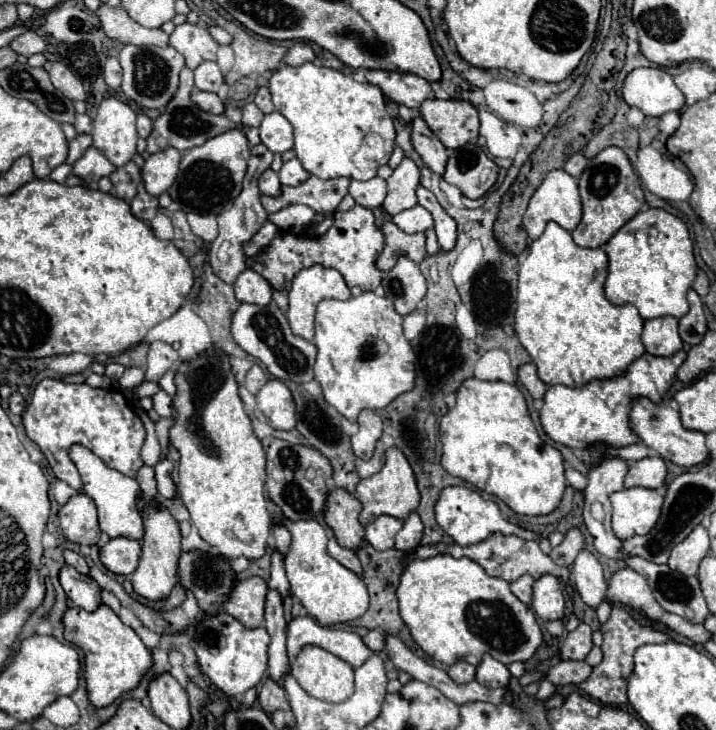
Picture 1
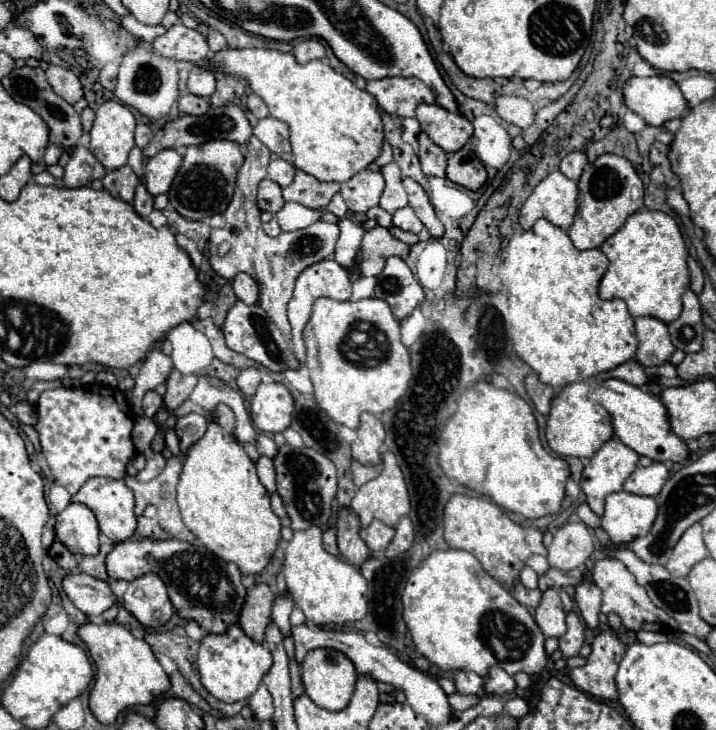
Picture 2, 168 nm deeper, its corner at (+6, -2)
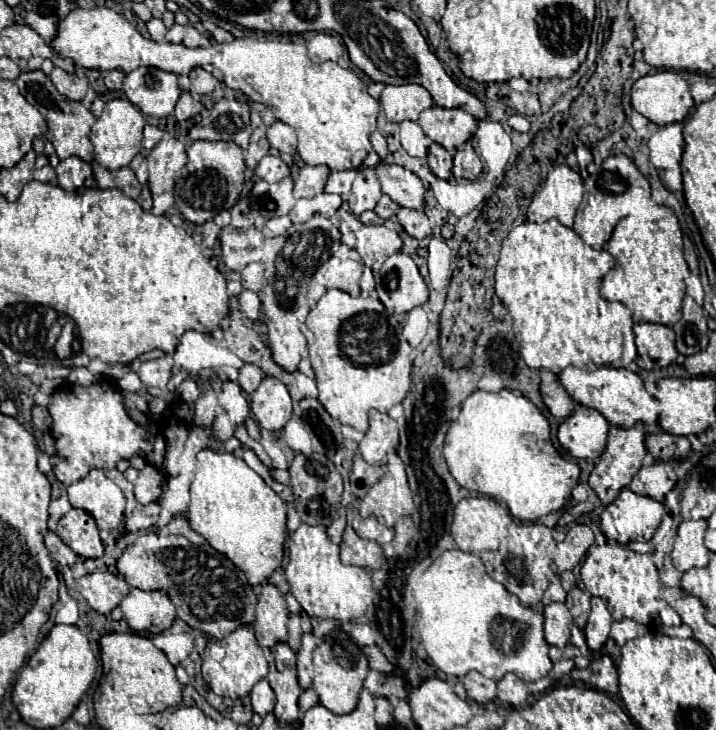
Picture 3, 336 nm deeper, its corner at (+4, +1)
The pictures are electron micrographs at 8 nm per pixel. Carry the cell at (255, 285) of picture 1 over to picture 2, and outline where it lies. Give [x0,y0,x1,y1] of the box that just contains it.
[233,274,259,304]

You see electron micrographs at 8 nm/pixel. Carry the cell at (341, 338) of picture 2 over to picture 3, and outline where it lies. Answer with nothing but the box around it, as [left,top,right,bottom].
[303,289,411,433]

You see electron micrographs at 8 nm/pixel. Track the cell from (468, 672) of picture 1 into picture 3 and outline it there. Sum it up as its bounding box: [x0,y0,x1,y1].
[463,673,497,705]

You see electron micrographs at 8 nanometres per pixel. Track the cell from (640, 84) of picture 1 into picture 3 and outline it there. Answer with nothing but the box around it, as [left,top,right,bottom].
[631,71,693,125]

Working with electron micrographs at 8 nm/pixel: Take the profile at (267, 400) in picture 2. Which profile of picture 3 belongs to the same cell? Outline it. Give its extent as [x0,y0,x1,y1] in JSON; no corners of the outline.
[251,377,293,431]

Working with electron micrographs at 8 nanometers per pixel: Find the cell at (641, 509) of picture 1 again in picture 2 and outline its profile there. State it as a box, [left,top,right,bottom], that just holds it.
[601,490,655,544]

